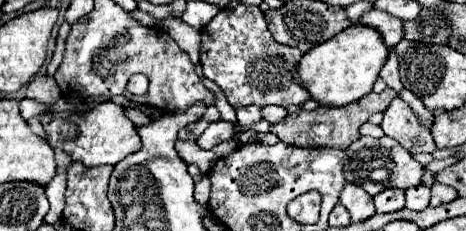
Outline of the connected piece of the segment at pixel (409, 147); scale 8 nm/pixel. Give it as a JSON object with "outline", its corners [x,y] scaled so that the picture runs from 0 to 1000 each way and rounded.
{"outline":[[[850,420],[824,481],[824,515],[815,550],[833,593],[850,602],[884,671],[910,654],[927,662],[936,645],[923,567],[901,541],[884,472],[858,420]]]}

